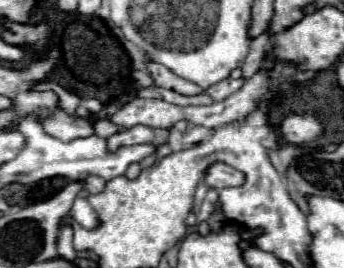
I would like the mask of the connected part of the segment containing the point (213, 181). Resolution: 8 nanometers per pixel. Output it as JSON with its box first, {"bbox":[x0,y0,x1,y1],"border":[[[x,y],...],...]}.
{"bbox":[204,163,244,189],"border":[[[214,163],[206,169],[204,183],[214,189],[224,189],[224,187],[238,187],[244,183],[244,175],[236,171],[234,167],[226,163]]]}

